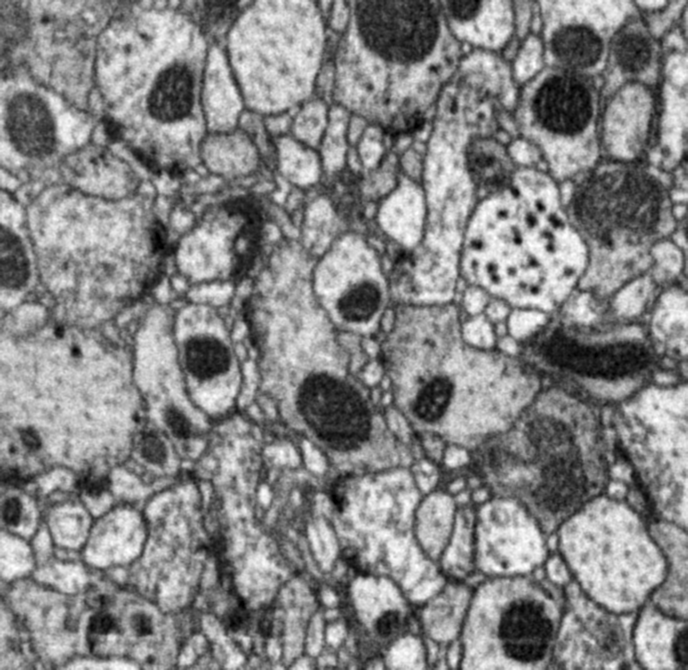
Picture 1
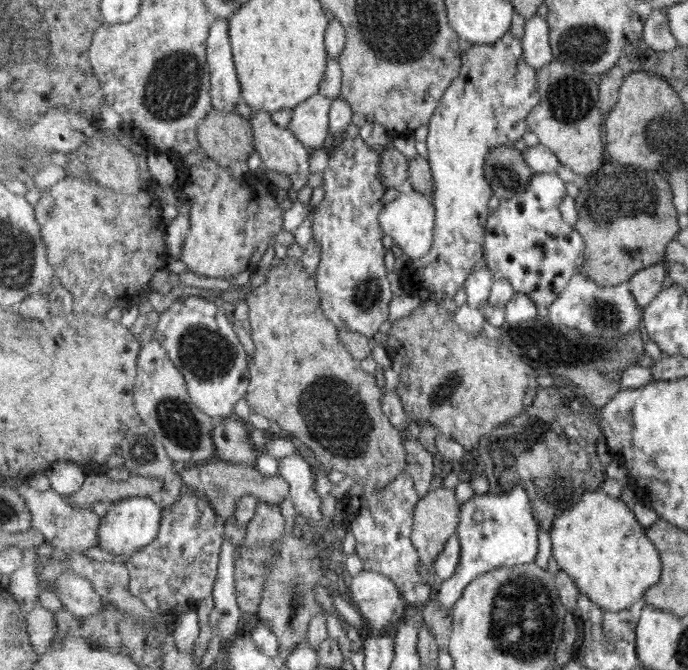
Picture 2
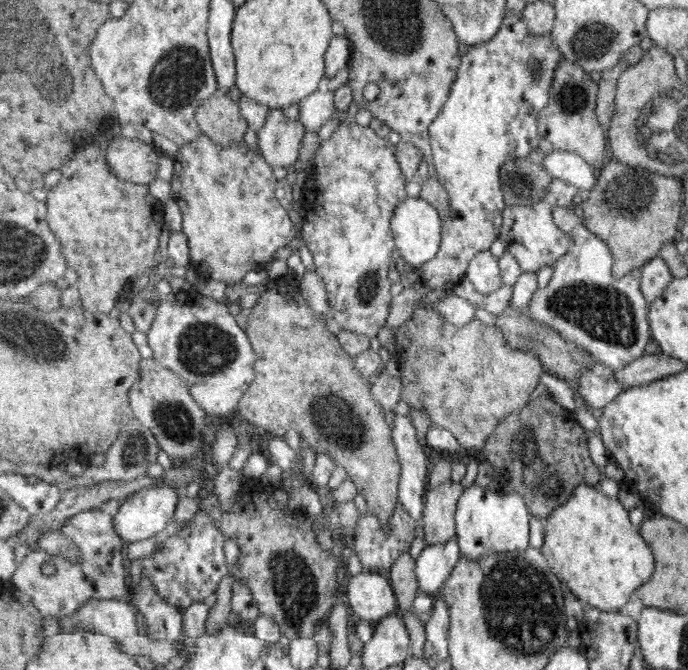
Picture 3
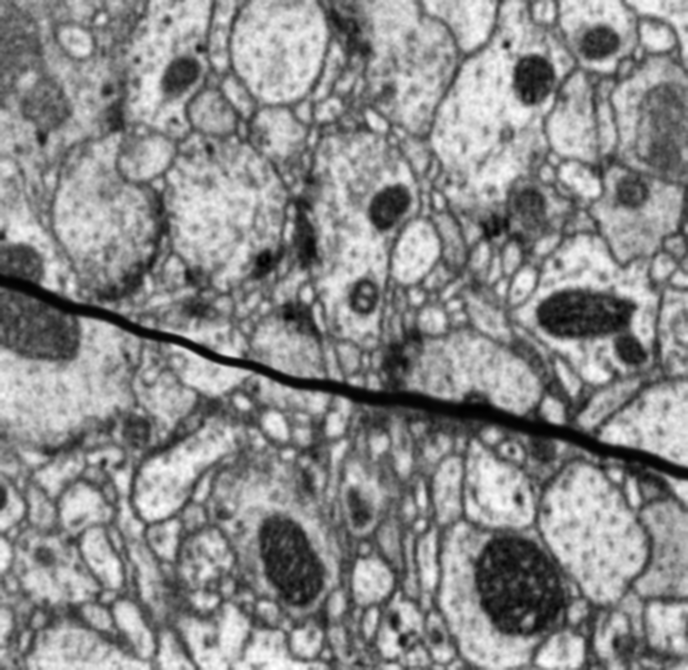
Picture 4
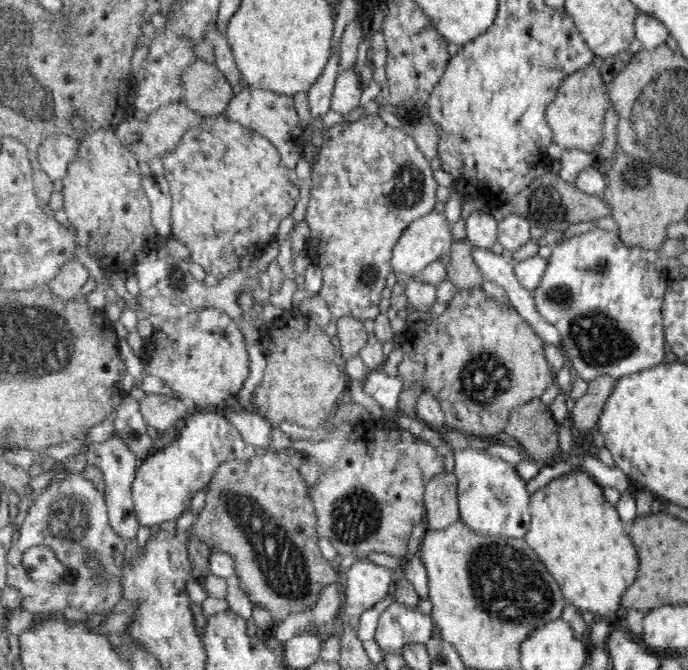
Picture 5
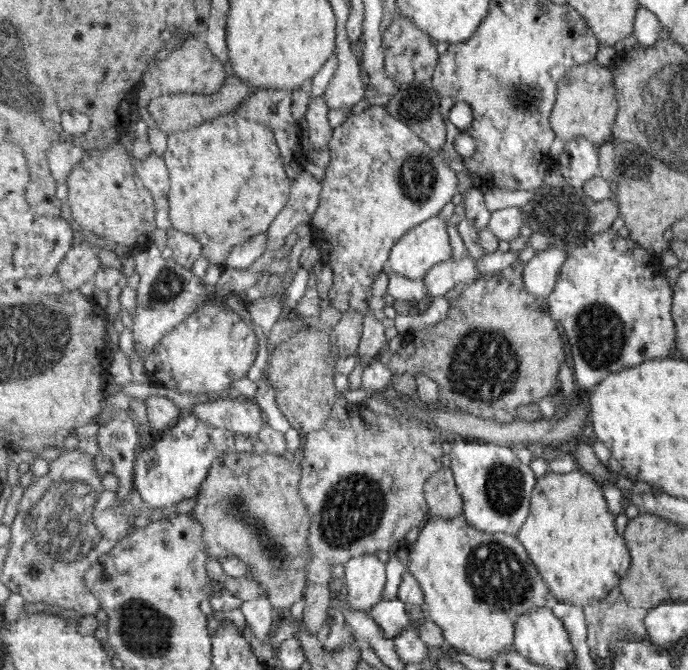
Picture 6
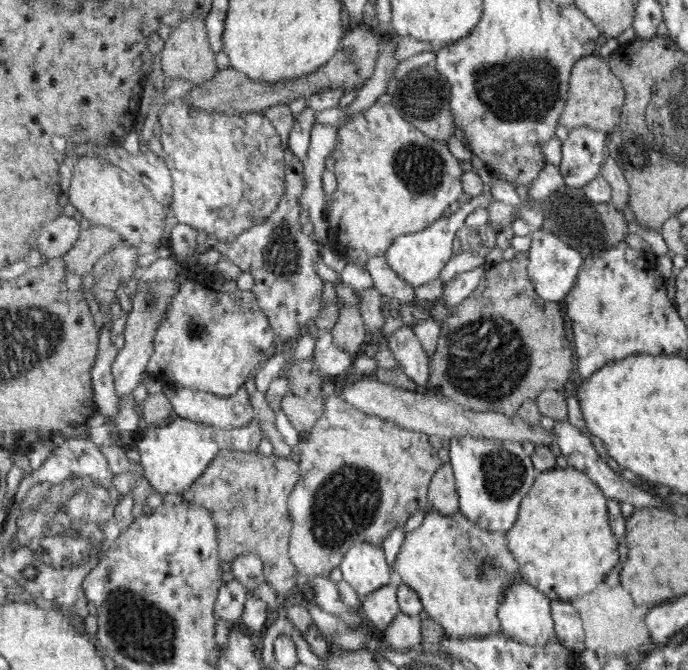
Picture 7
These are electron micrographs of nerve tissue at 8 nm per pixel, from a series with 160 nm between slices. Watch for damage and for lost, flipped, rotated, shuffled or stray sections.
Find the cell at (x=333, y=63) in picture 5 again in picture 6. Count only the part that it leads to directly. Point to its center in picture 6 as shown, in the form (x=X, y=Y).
(x=322, y=131)

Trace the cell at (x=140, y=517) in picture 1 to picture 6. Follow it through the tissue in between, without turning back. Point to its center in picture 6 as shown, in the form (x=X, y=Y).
(x=177, y=465)

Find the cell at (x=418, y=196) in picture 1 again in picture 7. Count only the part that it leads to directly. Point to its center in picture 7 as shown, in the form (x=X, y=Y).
(x=419, y=258)

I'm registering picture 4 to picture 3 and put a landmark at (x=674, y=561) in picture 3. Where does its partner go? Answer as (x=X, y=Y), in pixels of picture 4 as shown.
(x=678, y=549)

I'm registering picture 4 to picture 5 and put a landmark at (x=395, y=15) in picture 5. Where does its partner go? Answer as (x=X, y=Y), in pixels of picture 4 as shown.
(x=394, y=19)

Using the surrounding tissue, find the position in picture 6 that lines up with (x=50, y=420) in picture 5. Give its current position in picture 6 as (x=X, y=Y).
(x=50, y=420)

